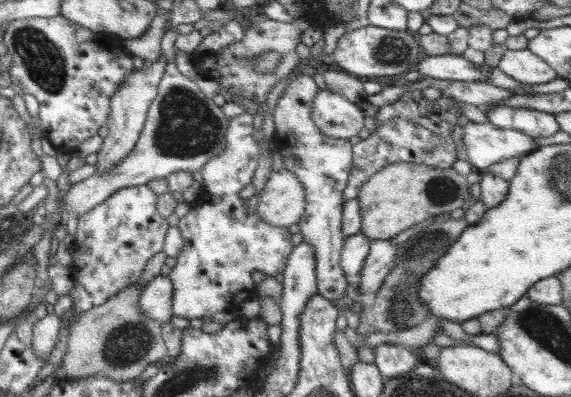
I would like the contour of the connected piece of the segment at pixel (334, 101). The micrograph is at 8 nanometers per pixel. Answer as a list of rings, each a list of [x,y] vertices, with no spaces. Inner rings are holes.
[[[318,90],[312,100],[314,126],[330,138],[350,139],[358,136],[363,125],[364,114],[355,103],[330,90]]]

